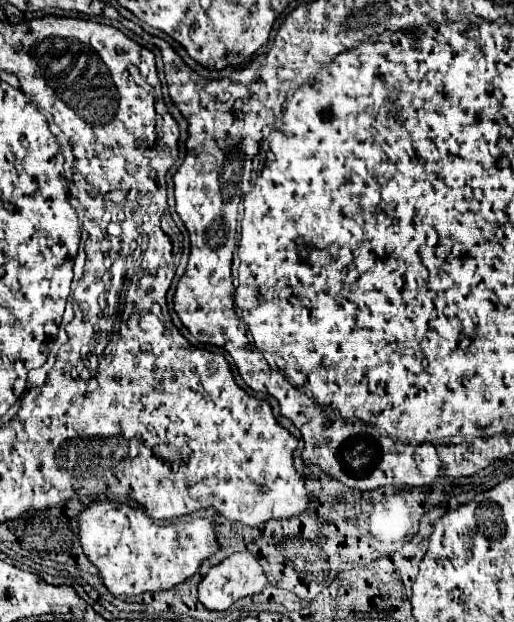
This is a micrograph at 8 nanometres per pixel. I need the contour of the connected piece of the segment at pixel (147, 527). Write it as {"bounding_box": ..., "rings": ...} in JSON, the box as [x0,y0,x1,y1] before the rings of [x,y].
{"bounding_box":[77,501,219,597],"rings":[[[119,501],[91,503],[77,515],[79,543],[89,561],[99,569],[103,585],[115,597],[155,593],[171,589],[193,577],[201,561],[219,551],[219,541],[211,519],[177,523],[155,523],[141,509]]]}

